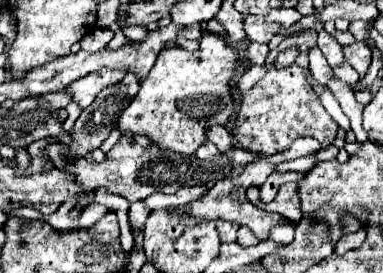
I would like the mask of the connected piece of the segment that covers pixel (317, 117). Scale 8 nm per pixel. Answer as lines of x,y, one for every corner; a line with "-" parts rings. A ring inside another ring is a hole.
308,29
302,35
284,39
276,49
272,49
268,53
268,59
266,59
268,73
248,93
242,95
242,105
240,105
238,117
234,121
234,137
240,145
240,149
248,149
250,153
260,153
260,155
274,155
274,153
288,149
288,145
298,137
314,137
324,147
334,143
340,127
326,113
318,95
312,91
312,87
306,81
308,51
312,47
316,47
316,31
-
288,47
298,47
296,61
290,67
276,69
276,65
274,65
276,57

